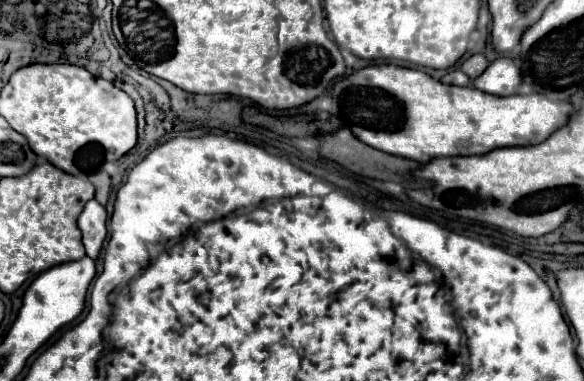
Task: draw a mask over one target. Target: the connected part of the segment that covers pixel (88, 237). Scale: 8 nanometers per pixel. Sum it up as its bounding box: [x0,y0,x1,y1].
[78,200,106,258]

